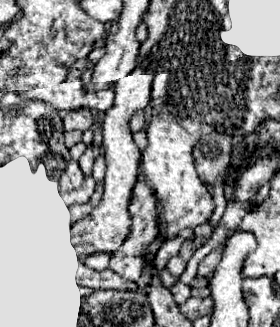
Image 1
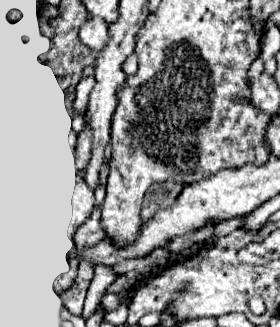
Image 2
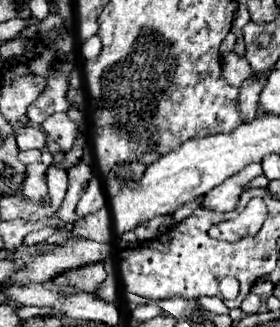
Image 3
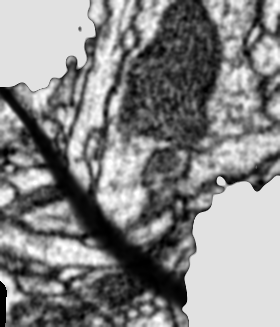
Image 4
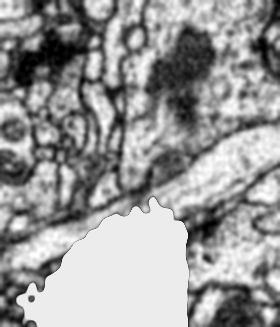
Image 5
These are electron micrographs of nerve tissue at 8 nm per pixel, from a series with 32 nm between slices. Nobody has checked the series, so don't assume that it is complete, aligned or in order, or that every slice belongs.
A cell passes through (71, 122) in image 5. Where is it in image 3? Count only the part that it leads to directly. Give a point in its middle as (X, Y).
(62, 130)

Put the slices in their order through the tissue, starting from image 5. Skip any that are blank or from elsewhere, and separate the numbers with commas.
5, 3, 2, 4, 1

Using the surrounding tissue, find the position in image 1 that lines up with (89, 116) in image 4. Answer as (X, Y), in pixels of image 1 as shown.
(129, 96)

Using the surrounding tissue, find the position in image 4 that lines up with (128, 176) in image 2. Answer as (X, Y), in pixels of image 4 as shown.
(123, 151)

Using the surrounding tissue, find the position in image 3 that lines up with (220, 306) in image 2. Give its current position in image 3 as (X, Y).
(197, 288)

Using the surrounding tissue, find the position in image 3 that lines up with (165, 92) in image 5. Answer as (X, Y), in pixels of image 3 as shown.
(116, 101)

